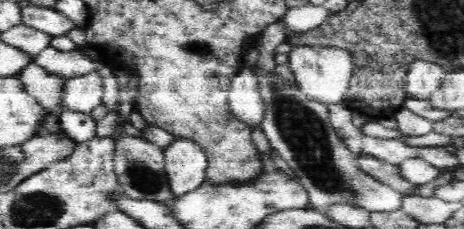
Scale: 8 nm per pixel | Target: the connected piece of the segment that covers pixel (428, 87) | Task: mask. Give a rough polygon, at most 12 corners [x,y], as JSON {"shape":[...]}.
{"shape":[[418,60],[406,74],[406,92],[428,99],[447,72]]}

